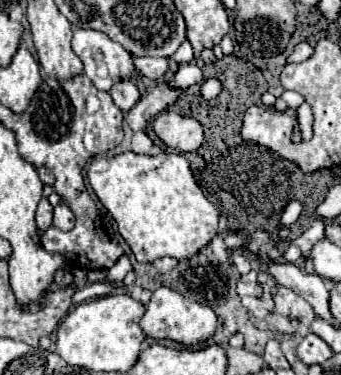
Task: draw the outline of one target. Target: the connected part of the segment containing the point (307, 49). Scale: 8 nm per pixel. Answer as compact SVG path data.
M301 42L301 44L295 46L293 54L289 56L289 62L303 62L303 60L307 60L311 54L313 54L313 48L311 48L307 42Z

